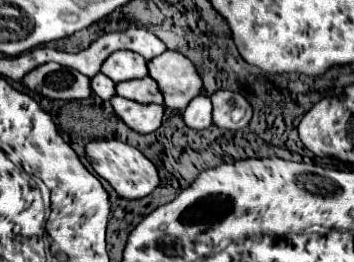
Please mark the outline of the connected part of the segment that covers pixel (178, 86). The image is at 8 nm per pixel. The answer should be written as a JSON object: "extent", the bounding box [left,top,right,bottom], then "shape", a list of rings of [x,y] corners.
{"extent":[148,50,202,110],"shape":[[[166,50],[148,62],[148,74],[156,80],[166,108],[184,110],[202,90],[202,78],[194,64],[180,52]]]}

